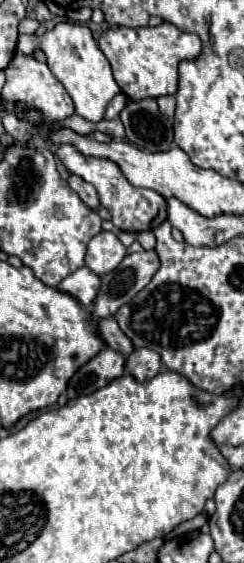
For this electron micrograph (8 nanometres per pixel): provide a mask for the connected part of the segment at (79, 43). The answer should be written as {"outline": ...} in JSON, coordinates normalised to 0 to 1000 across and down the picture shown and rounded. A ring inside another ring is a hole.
{"outline":[[[254,37],[213,55],[180,59],[172,66],[143,64],[139,60],[82,60],[74,64],[70,91],[123,98],[148,87],[172,87],[189,94],[205,126],[262,151],[262,158],[279,162],[279,169],[303,179],[311,204],[328,204],[328,208],[344,208],[344,211],[361,211],[377,218],[418,215],[434,187],[492,162],[492,155],[475,151],[475,144],[459,137],[451,112],[426,101],[426,94],[410,91],[402,76],[385,73],[377,55],[352,44]]]}

